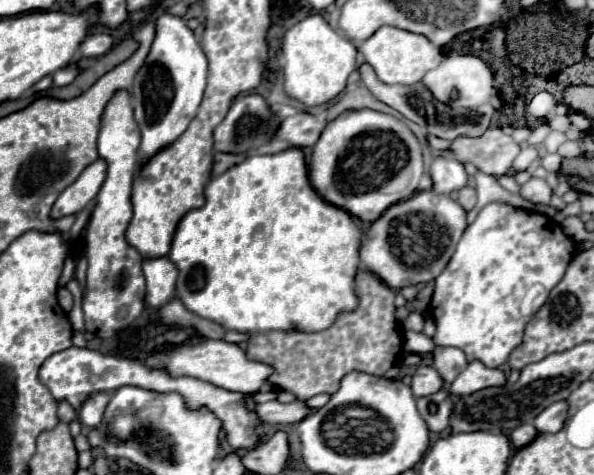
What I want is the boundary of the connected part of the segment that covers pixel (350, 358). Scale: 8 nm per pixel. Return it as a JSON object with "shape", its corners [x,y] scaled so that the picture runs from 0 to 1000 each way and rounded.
{"shape":[[[604,573],[601,577],[601,619],[604,619],[604,648],[598,657],[574,661],[564,682],[544,699],[443,699],[443,703],[423,703],[416,716],[416,754],[429,762],[453,766],[460,775],[460,787],[449,796],[453,808],[460,808],[470,821],[497,829],[500,842],[517,842],[530,829],[561,829],[571,817],[571,800],[591,783],[608,779],[618,787],[645,792],[658,771],[665,771],[668,749],[675,754],[678,737],[678,703],[675,686],[665,669],[665,615],[652,606],[628,573]]]}

